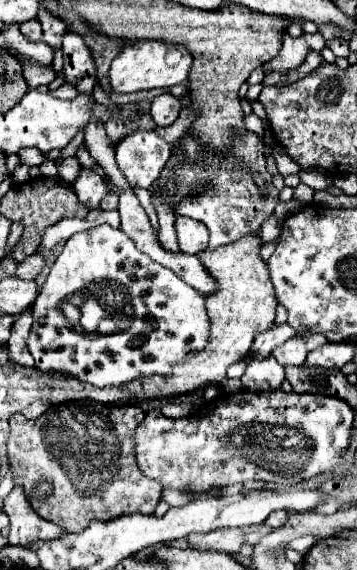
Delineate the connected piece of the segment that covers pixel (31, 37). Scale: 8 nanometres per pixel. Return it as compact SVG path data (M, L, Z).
M29 20L29 22L21 24L19 30L21 30L21 34L23 34L29 42L41 42L43 32L41 32L41 24L39 24L39 20Z

